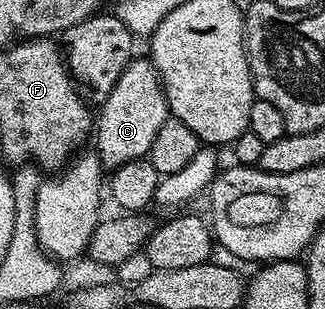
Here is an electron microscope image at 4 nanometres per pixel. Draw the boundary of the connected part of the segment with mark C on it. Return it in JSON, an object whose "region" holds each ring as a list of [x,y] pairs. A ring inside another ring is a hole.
{"region":[[[133,57],[103,102],[104,107],[100,114],[98,110],[94,122],[94,153],[99,158],[101,167],[115,168],[135,158],[145,157],[150,144],[154,144],[154,136],[158,136],[158,128],[162,128],[170,116],[160,76],[152,67],[151,61],[147,57]]]}

